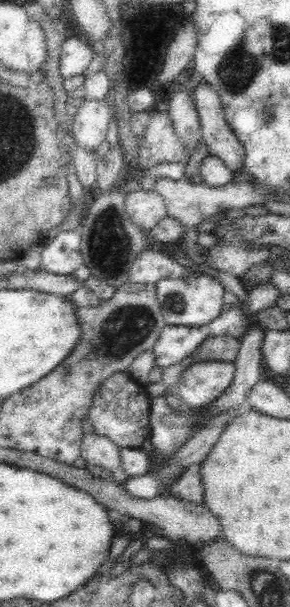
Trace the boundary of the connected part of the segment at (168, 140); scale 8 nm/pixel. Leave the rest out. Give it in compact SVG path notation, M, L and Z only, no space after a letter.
M153 109L150 123L141 140L141 154L138 163L142 170L148 170L161 163L182 163L190 159L190 149L177 136L173 121L167 112Z

